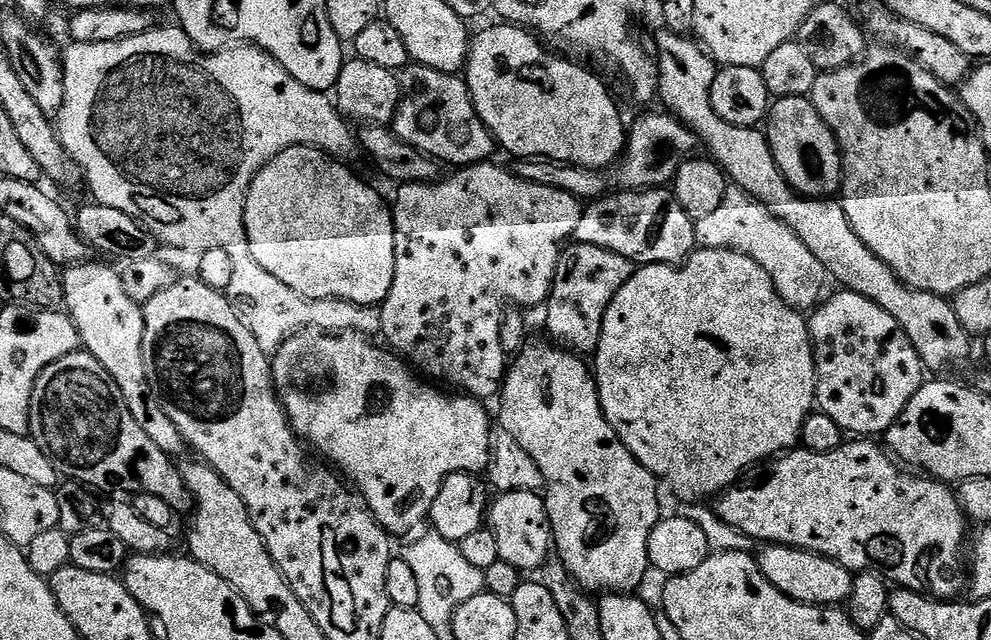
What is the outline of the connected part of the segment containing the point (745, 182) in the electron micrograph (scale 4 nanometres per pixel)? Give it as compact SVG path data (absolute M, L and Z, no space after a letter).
M667 30L661 33L656 40L656 48L660 51L659 103L664 103L663 107L682 121L703 147L704 144L708 147L707 155L723 168L729 181L764 204L766 210L778 218L778 222L786 222L786 226L790 226L790 230L802 238L810 254L822 262L825 273L840 283L837 285L841 289L862 294L862 298L870 298L870 302L882 306L882 310L886 310L886 314L890 314L890 318L894 318L894 322L906 330L914 350L929 373L940 374L943 368L962 363L973 341L962 322L958 322L958 314L954 314L952 309L952 300L938 294L919 292L909 284L903 284L894 270L890 270L890 266L886 266L886 262L882 262L882 258L878 258L878 254L874 254L874 250L870 250L870 246L866 246L866 242L854 234L854 226L850 226L843 206L835 199L813 200L811 196L795 192L774 162L767 135L759 127L743 128L718 118L710 102L710 86L714 86L717 62L695 39Z

